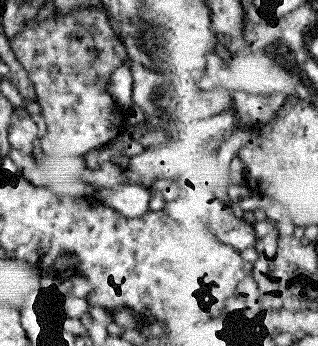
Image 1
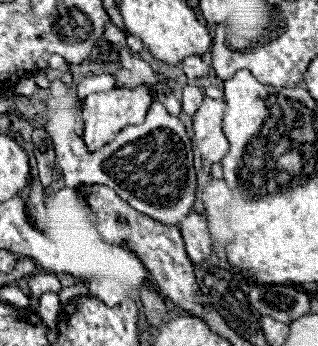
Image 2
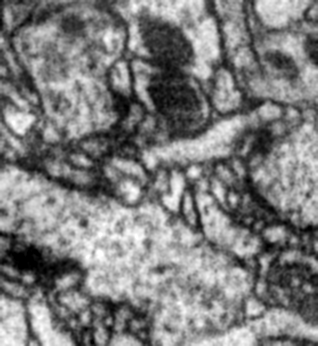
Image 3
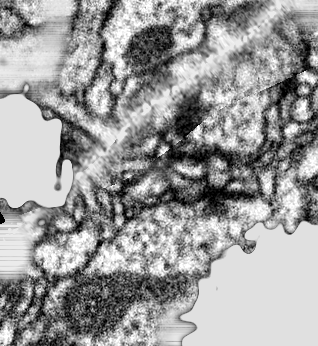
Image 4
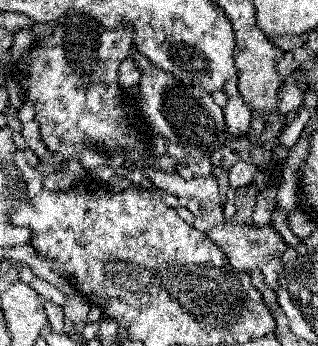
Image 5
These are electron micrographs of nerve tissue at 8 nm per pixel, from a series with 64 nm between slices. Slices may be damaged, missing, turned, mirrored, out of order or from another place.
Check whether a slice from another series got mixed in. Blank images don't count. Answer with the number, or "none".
2

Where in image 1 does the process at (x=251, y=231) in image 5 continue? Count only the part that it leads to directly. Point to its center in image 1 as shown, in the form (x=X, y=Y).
(x=239, y=234)

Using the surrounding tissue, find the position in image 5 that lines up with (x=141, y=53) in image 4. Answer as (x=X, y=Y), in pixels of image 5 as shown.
(x=191, y=62)

